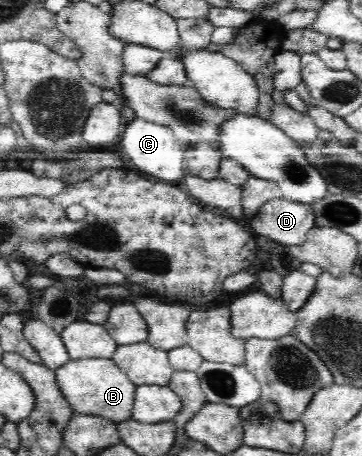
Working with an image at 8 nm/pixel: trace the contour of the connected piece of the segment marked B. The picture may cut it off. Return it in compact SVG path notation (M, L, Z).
M111 358L71 359L62 367L54 369L54 373L56 384L75 412L106 417L117 423L132 418L137 385L130 381Z

